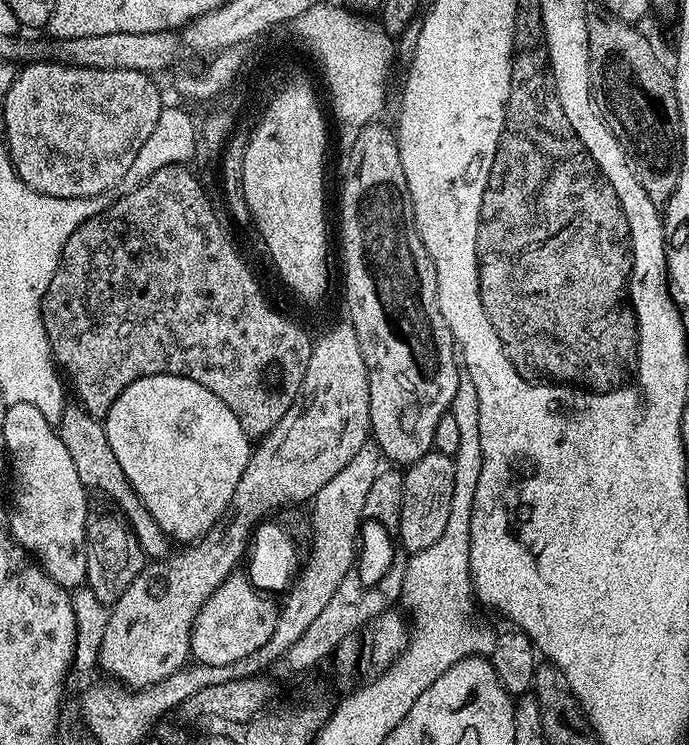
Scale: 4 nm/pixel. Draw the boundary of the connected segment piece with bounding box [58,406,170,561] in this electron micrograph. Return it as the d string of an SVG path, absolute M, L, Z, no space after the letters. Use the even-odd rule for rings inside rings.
M79 406L65 407L58 425L58 431L62 438L62 446L66 446L74 467L78 469L78 478L82 478L85 488L89 493L101 492L108 500L113 500L115 507L121 516L127 520L132 532L138 538L145 557L149 561L162 560L169 555L170 537L154 522L150 510L135 490L130 486L126 474L122 474L122 466L118 466L118 458L114 458L114 450L110 450L110 442L106 442L106 430L103 423L97 417L92 416L85 408Z

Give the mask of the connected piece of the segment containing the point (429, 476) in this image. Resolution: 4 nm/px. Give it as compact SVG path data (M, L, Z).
M435 450L427 452L418 462L407 465L398 525L398 544L401 549L405 548L406 553L426 550L426 546L438 542L442 530L446 530L446 522L450 518L450 501L454 499L455 465L453 457Z

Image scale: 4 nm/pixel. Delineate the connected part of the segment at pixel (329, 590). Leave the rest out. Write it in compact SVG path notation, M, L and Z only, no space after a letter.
M375 443L365 444L322 490L310 501L312 508L312 550L308 558L301 565L287 594L285 602L281 603L278 622L275 623L273 634L266 644L255 652L258 659L258 668L264 672L272 664L277 664L287 654L300 636L304 634L311 623L329 603L338 586L347 581L348 572L358 556L358 537L361 521L365 519L364 507L370 486L374 486L374 478L382 470L382 453Z

